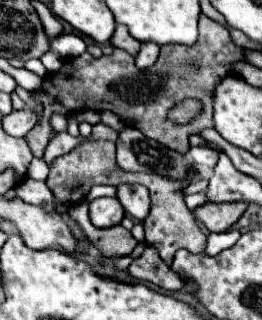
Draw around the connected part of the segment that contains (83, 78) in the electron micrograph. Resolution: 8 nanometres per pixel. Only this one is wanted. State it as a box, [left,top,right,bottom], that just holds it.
[27,16,245,158]

